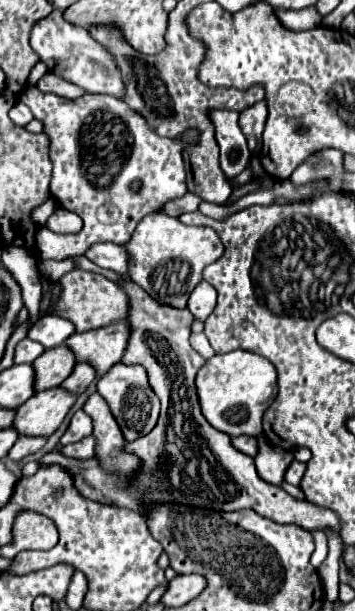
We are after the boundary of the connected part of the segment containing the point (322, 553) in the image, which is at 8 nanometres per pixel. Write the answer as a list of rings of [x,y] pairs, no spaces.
[[[311,534],[313,540],[315,540],[315,552],[311,556],[311,564],[315,568],[319,568],[319,564],[322,564],[328,555],[328,541],[325,538],[325,534]]]

